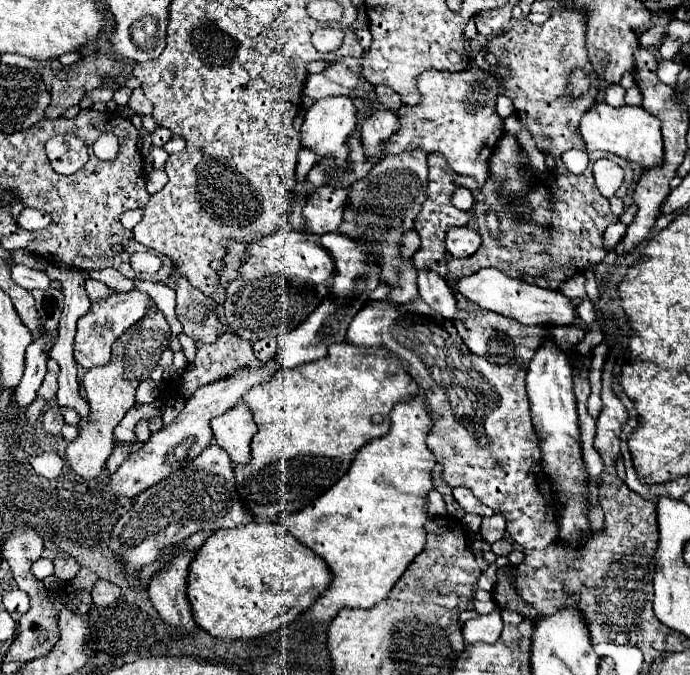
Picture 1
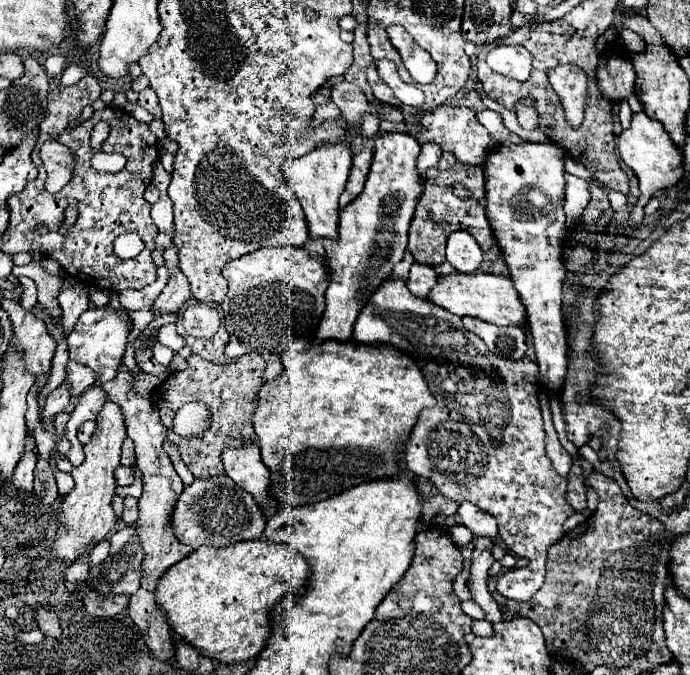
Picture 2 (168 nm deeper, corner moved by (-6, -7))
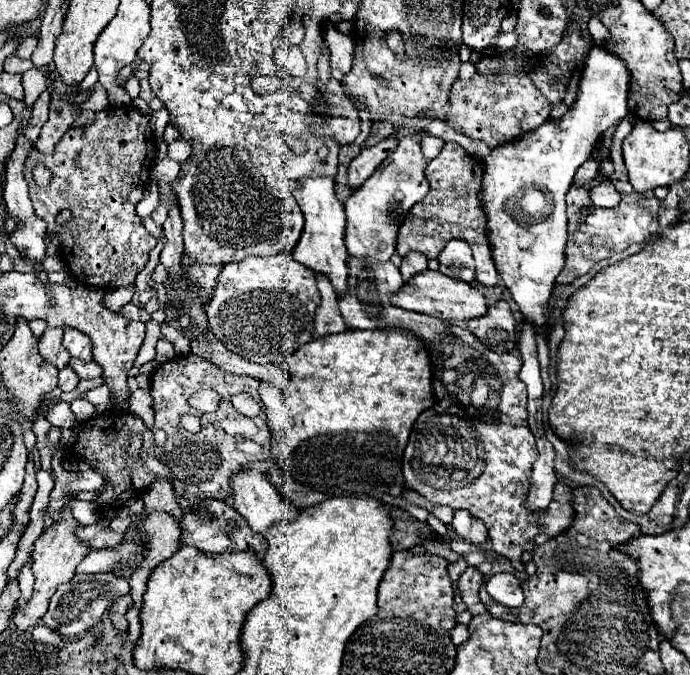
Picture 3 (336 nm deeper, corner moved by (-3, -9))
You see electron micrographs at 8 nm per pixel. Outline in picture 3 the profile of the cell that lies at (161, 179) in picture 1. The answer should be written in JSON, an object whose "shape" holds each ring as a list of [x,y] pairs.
{"shape":[[[176,139],[174,143],[168,145],[168,159],[174,159],[174,161],[182,163],[188,157],[190,157],[190,147],[186,147],[186,143],[182,143],[182,139]]]}

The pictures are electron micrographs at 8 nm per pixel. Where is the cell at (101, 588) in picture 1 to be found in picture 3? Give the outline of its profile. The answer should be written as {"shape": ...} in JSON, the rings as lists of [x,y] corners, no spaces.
{"shape":[[[124,595],[124,597],[118,597],[110,609],[108,609],[108,615],[110,615],[110,621],[116,629],[122,629],[126,631],[128,629],[128,621],[126,621],[126,611],[128,611],[128,605],[130,605],[130,595]]]}

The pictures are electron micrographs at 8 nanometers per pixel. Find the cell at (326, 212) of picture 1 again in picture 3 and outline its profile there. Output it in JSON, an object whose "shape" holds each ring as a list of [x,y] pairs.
{"shape":[[[388,137],[372,147],[362,147],[362,151],[352,159],[348,167],[348,189],[356,191],[374,173],[378,163],[382,163],[382,159],[394,151],[394,143],[398,143],[396,137]]]}

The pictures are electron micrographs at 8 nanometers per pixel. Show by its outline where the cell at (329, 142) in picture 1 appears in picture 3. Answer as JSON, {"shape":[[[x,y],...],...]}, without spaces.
{"shape":[[[304,177],[296,183],[296,201],[304,213],[306,225],[298,245],[292,251],[292,257],[302,265],[310,267],[316,273],[324,273],[334,285],[338,295],[344,295],[348,289],[348,255],[344,245],[344,225],[346,213],[336,195],[336,183],[332,177]]]}

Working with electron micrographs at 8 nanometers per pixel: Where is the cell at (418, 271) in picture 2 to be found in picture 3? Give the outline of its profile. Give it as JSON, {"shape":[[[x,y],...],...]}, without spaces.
{"shape":[[[410,253],[404,257],[402,265],[400,265],[400,273],[404,277],[404,281],[410,281],[416,273],[426,271],[428,269],[428,259],[422,253]]]}

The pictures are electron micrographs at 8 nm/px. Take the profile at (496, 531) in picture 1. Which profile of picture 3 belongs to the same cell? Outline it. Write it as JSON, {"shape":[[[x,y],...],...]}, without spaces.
{"shape":[[[468,565],[468,569],[458,579],[460,593],[462,593],[462,601],[468,605],[468,611],[472,615],[486,613],[486,607],[484,607],[484,603],[478,597],[480,583],[482,583],[482,573],[476,567],[472,567],[472,565]]]}

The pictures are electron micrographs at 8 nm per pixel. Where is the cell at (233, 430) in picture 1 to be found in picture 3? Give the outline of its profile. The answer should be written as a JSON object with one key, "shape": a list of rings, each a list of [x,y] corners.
{"shape":[[[238,469],[230,477],[230,487],[232,487],[232,497],[234,497],[236,511],[242,513],[242,517],[248,521],[248,525],[250,525],[250,529],[254,533],[264,533],[272,523],[282,521],[282,519],[296,519],[296,515],[298,515],[298,509],[288,505],[282,499],[282,493],[268,479],[266,471],[260,471],[260,469]]]}

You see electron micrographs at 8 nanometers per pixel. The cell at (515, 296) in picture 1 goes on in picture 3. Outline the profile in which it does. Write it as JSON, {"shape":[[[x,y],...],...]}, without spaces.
{"shape":[[[426,269],[422,275],[414,275],[410,283],[404,283],[402,291],[394,297],[396,307],[426,313],[438,317],[442,321],[470,321],[474,317],[482,317],[488,313],[488,297],[478,283],[464,283],[460,279],[452,279],[442,275],[440,271]]]}

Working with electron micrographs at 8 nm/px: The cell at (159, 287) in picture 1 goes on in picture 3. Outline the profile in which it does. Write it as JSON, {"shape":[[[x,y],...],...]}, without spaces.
{"shape":[[[160,337],[158,343],[156,343],[156,361],[158,363],[166,363],[166,361],[174,359],[174,355],[176,355],[174,345],[170,345],[170,341],[166,341],[164,337]]]}

